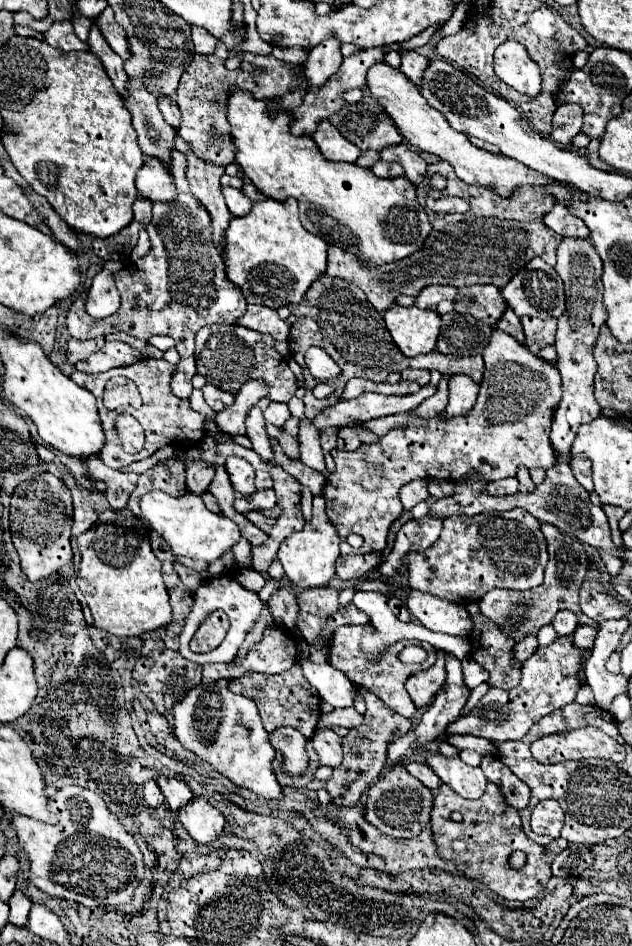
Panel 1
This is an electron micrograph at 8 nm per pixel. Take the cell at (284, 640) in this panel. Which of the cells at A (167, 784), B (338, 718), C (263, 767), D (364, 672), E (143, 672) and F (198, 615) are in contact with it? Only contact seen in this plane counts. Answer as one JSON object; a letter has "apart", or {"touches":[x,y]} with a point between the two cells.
{"A":"apart","B":"apart","C":{"touches":[212,682]},"D":"apart","E":{"touches":[202,673]},"F":{"touches":[219,662]}}

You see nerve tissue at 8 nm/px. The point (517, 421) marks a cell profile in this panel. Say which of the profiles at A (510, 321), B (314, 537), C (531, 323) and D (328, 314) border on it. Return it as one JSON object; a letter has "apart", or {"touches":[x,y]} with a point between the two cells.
{"A":{"touches":[510,335]},"B":{"touches":[332,523]},"C":{"touches":[529,350]},"D":{"touches":[484,368]}}

